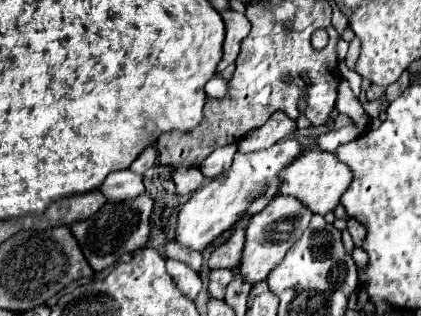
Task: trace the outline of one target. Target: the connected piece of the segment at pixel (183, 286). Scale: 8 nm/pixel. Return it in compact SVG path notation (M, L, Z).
M168 260L166 262L166 270L172 276L172 280L176 282L176 286L190 298L194 300L202 288L202 280L198 276L198 272L194 272L190 266L186 266L184 262L178 260Z

